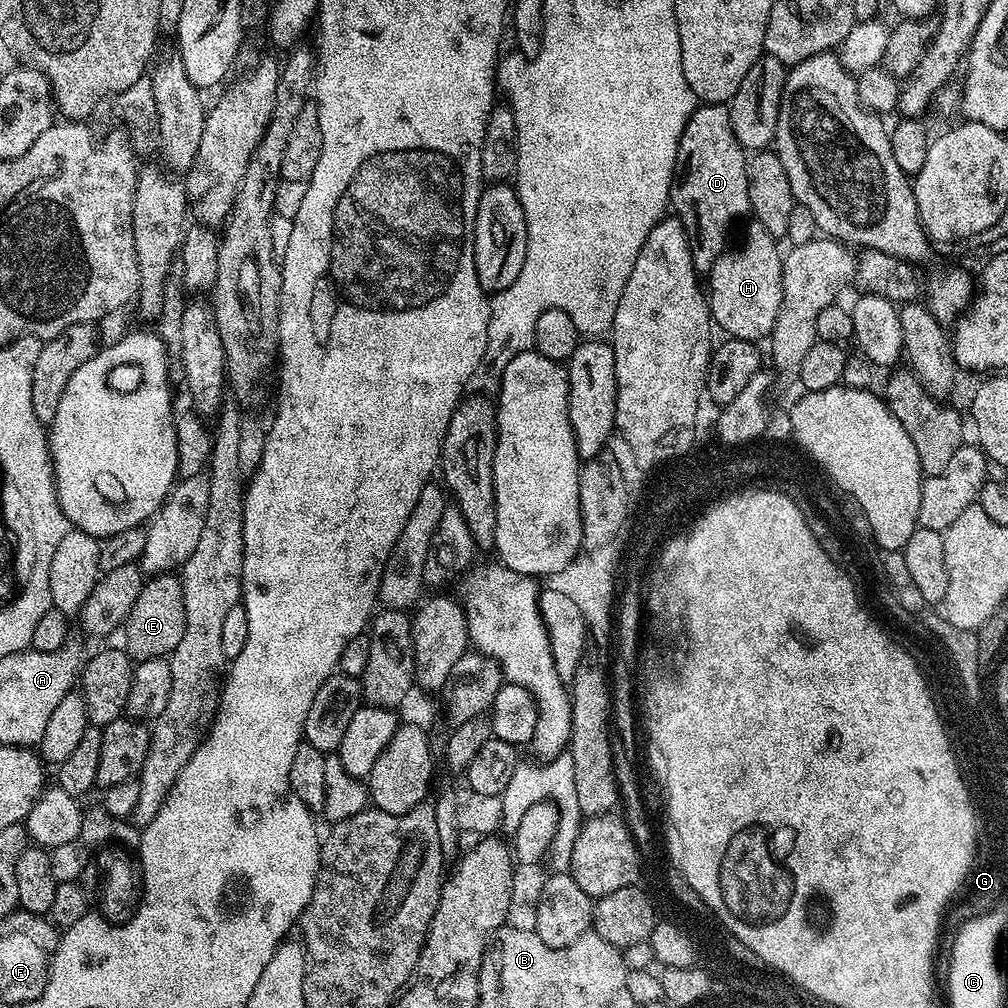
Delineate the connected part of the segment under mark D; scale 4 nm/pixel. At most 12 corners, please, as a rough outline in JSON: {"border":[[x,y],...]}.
{"border":[[701,103],[676,155],[670,208],[697,273],[750,212],[728,104]]}

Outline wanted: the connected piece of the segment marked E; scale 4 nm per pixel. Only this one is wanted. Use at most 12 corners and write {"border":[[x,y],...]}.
{"border":[[181,577],[145,583],[122,629],[133,661],[167,658],[182,642]]}

